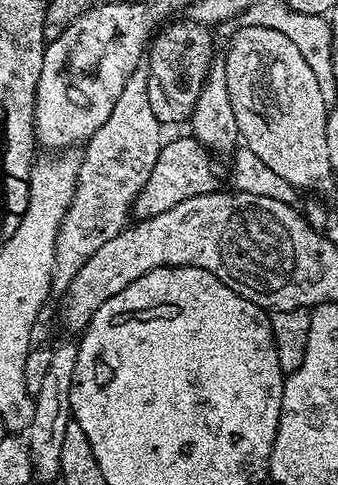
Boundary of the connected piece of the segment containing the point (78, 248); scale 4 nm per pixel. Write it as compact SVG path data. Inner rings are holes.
M146 65L135 69L124 84L108 121L104 121L104 125L100 125L100 129L96 129L94 136L84 144L86 152L80 155L74 196L54 242L50 290L55 296L65 295L76 273L84 269L84 261L88 261L96 249L112 241L112 237L119 235L131 222L134 201L156 166L156 157L160 157L164 125L156 113L152 113L152 104L148 102L149 72Z

